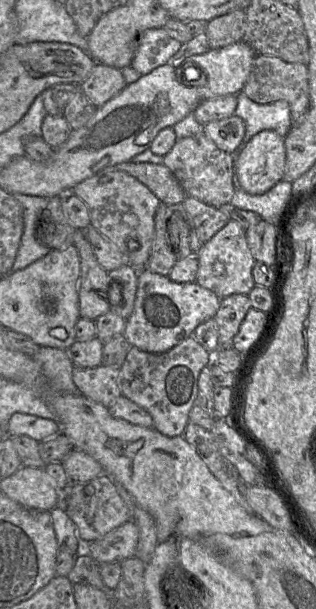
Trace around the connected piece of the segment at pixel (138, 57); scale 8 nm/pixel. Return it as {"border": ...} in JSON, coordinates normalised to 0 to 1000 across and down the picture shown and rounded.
{"border":[[[516,44],[462,48],[437,57],[411,110],[449,125],[472,122],[528,105],[573,74],[576,71],[544,62]]]}

